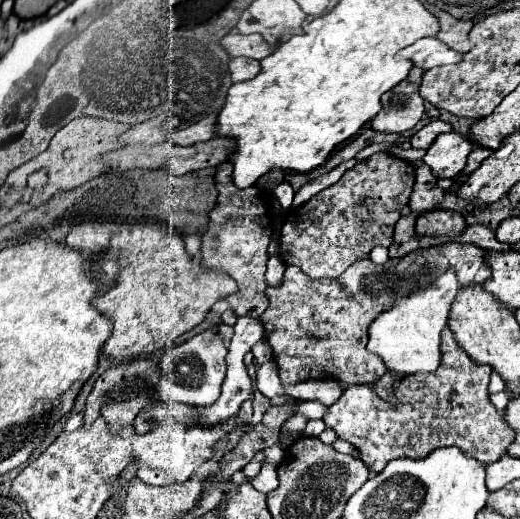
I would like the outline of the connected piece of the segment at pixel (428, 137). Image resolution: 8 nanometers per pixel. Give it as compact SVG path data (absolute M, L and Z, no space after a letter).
M439 119L431 121L411 137L411 145L419 147L419 149L429 149L431 143L435 141L435 137L441 135L441 133L447 133L447 131L453 131L453 127L449 123L439 121Z

